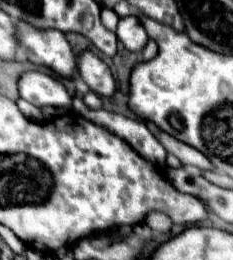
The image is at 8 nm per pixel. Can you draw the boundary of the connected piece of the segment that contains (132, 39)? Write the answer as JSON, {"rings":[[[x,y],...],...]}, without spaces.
{"rings":[[[137,16],[121,18],[115,34],[125,44],[125,48],[131,52],[141,52],[149,40],[149,36],[147,36],[147,32]]]}

